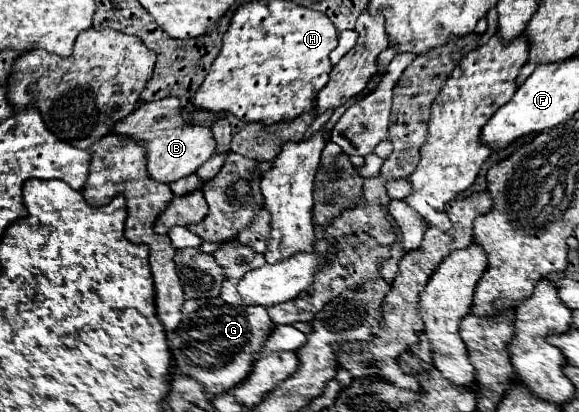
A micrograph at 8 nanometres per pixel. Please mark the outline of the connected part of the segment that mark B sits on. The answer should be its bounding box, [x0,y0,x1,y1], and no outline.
[112,100,216,184]

